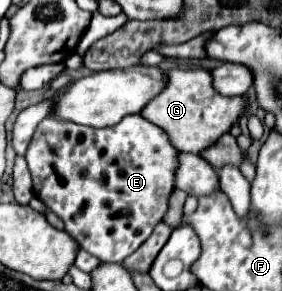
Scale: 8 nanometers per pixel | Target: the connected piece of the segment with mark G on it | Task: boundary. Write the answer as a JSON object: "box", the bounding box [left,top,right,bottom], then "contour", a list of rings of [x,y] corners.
{"box":[141,69,247,153],"contour":[[[169,69],[169,83],[147,107],[143,107],[141,115],[151,123],[163,127],[171,135],[171,143],[185,153],[201,153],[207,147],[215,145],[221,135],[229,133],[229,129],[239,121],[239,115],[247,113],[247,99],[245,97],[225,97],[215,91],[213,77],[205,69]]]}

